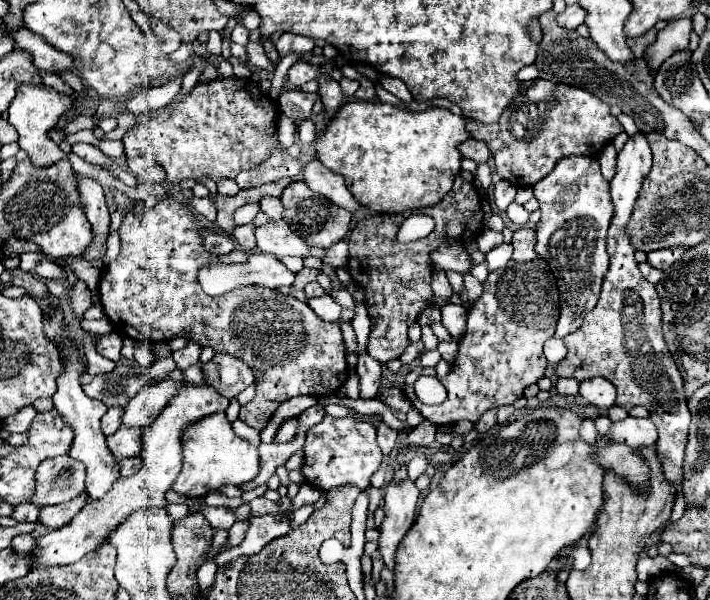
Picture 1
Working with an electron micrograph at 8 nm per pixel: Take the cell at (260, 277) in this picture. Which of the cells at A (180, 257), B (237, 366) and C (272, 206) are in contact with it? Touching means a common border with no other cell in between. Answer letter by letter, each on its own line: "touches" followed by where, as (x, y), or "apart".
A: touches (231, 289)
B: apart
C: apart

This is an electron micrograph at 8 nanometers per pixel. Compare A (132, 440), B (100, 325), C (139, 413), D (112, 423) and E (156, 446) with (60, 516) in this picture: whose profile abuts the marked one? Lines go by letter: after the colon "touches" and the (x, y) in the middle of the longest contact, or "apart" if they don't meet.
A: apart
B: apart
C: apart
D: apart
E: touches (72, 518)

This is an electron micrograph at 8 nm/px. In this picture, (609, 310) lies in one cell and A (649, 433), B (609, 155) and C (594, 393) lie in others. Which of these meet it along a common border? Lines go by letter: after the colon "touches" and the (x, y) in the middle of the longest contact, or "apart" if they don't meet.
A: touches (656, 429)
B: touches (615, 167)
C: touches (608, 381)

